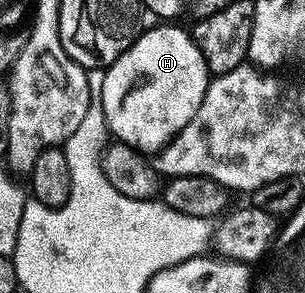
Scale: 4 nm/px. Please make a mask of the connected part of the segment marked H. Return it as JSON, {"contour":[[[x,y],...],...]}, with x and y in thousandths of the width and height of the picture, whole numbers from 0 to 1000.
{"contour":[[[521,89],[482,113],[446,119],[443,137],[338,246],[331,321],[318,331],[338,355],[351,406],[351,447],[380,481],[420,491],[472,526],[518,526],[548,502],[557,478],[620,420],[633,389],[672,334],[685,249],[659,171],[646,171],[623,106],[597,109],[574,89]]]}

